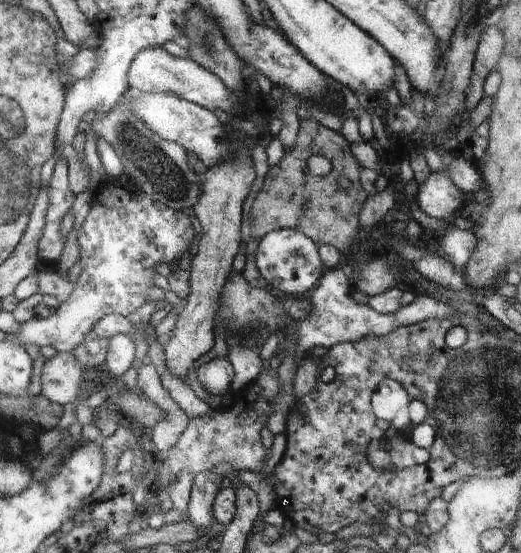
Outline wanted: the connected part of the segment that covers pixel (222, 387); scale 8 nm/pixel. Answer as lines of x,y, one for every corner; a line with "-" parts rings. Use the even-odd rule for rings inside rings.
215,358
198,367
198,381
211,395
222,396
232,384
235,372
227,358

